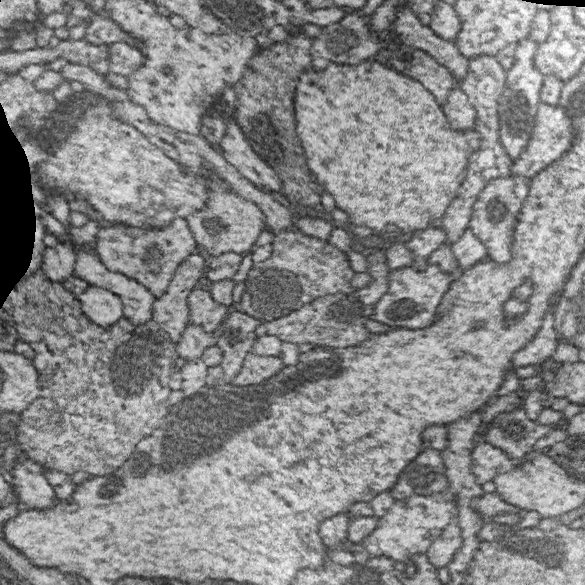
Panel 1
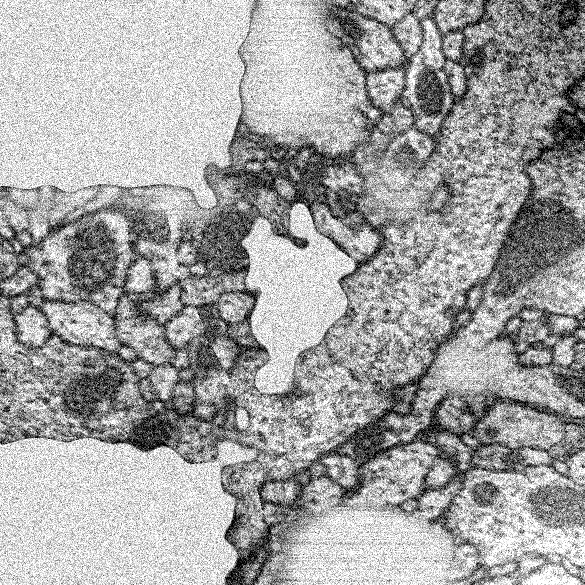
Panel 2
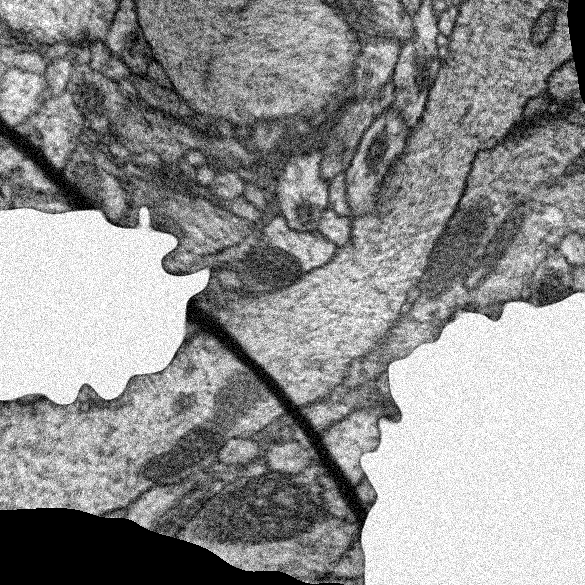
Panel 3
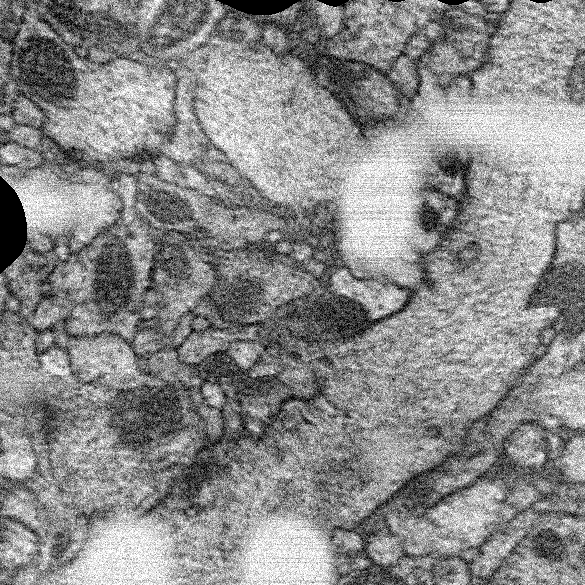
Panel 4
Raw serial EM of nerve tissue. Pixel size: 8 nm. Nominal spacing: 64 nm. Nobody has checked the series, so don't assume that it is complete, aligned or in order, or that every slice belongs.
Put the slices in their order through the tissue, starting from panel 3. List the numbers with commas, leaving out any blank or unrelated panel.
3, 4, 2, 1

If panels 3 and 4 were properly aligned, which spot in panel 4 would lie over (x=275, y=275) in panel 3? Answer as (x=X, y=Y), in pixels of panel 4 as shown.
(x=340, y=325)

